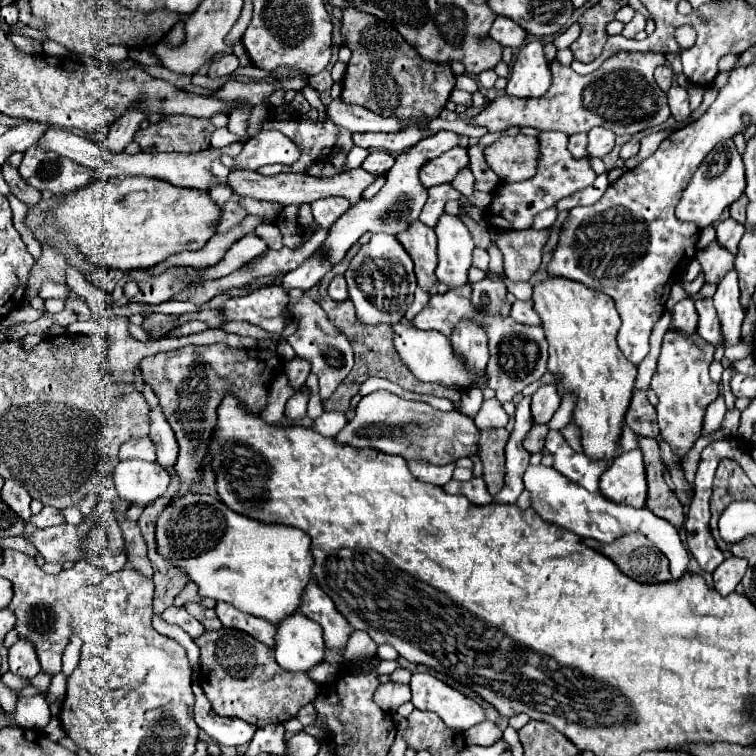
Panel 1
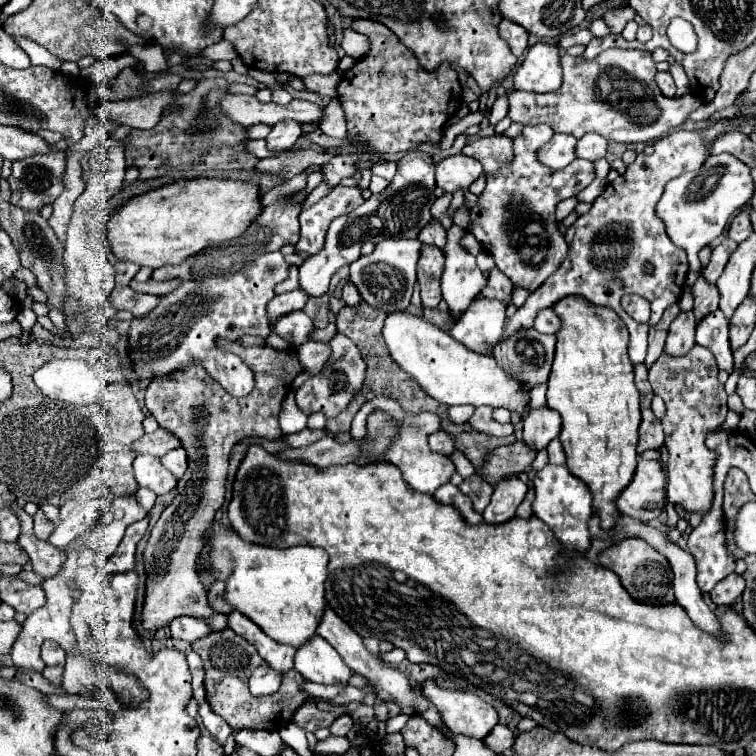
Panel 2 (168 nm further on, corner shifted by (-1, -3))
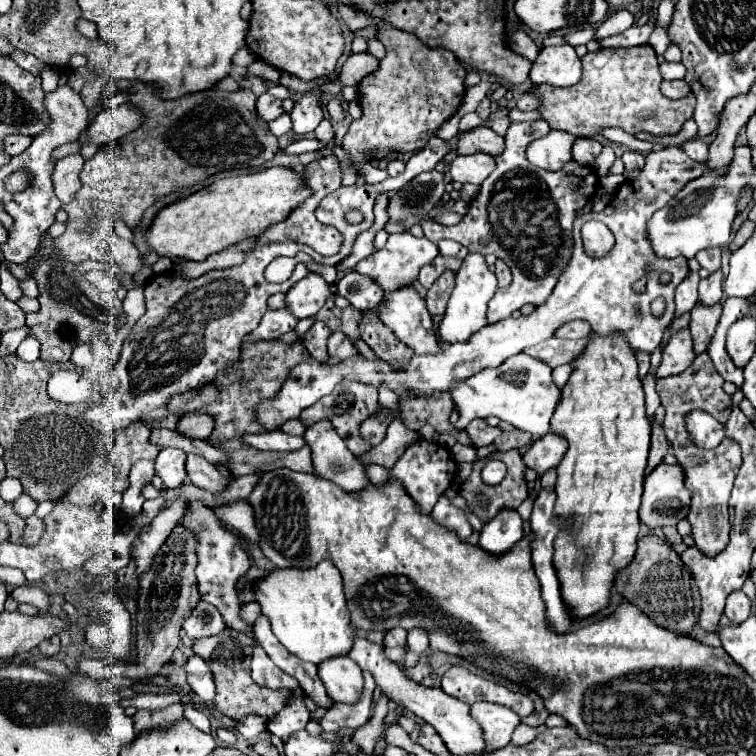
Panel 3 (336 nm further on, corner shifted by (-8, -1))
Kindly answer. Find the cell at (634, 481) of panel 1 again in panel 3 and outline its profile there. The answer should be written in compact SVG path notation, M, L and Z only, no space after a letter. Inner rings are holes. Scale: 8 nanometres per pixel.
M660 464L646 476L640 504L640 522L648 528L676 526L686 518L690 492L684 488L684 472L678 464Z

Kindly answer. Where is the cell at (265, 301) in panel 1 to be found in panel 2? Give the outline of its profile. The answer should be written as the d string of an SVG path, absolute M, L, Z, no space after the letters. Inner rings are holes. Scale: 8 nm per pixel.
M293 312L293 316L285 316L285 320L277 320L277 324L273 324L273 332L289 342L293 340L293 346L305 344L313 330L313 320L305 312Z

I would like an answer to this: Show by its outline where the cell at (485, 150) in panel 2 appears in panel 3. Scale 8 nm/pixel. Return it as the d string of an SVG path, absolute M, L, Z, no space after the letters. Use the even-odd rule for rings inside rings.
M474 128L470 132L460 134L460 142L458 142L458 154L476 154L476 152L486 152L490 156L496 158L496 154L500 154L500 150L504 148L504 140L490 130L490 128Z

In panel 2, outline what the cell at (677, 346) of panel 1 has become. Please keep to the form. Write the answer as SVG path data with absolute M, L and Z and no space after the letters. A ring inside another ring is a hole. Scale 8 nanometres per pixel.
M693 346L687 356L671 358L661 354L649 368L649 382L653 392L663 398L667 414L661 424L665 430L665 448L669 452L667 464L667 500L687 512L707 514L713 506L713 468L717 452L705 446L705 436L725 422L727 392L717 380L717 364L707 348Z

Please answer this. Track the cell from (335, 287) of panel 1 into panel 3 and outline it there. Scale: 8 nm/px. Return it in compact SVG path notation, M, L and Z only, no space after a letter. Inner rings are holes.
M348 272L340 282L338 282L338 292L344 296L354 308L366 312L380 304L384 298L384 290L376 286L376 282L368 276L362 276L358 272Z

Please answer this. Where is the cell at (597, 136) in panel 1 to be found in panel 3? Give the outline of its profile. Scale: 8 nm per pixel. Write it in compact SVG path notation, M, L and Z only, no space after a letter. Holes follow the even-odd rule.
M576 138L572 146L574 160L584 166L592 166L600 152L602 152L602 144L596 138Z

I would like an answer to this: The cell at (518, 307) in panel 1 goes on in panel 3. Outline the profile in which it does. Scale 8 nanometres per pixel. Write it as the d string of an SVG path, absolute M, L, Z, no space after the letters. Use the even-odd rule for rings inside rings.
M572 320L572 322L566 322L564 326L560 326L556 330L556 336L558 338L578 340L578 338L586 338L590 332L592 332L592 328L588 326L588 322L584 322L584 320Z

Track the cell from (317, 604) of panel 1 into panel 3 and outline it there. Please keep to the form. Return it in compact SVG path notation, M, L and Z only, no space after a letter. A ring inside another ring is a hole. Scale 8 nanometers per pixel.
M356 632L356 638L354 638L354 644L352 644L352 650L348 652L348 656L352 660L358 662L358 666L366 672L370 672L376 680L376 686L382 690L382 694L396 702L398 706L414 712L418 718L422 718L424 722L432 724L436 728L436 732L442 736L444 744L448 746L448 750L452 754L470 754L470 752L482 752L486 748L484 744L484 738L482 738L482 730L478 726L476 720L472 720L470 712L468 712L468 704L444 694L442 690L438 688L430 688L430 686L422 686L422 684L416 684L396 662L388 660L386 654L384 654L384 646L382 644L374 644L370 642L366 636L360 636Z

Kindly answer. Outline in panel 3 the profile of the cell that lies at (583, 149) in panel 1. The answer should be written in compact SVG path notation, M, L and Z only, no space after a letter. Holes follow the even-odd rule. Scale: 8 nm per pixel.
M550 130L550 134L546 134L540 140L534 140L528 150L526 150L526 158L544 170L560 170L568 160L572 160L572 142L576 138L568 132L560 132L560 130Z

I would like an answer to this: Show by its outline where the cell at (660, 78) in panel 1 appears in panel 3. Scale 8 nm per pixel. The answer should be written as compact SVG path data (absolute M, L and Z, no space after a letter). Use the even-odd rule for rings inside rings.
M664 80L660 90L670 100L678 100L678 98L684 98L690 94L690 86L686 80Z

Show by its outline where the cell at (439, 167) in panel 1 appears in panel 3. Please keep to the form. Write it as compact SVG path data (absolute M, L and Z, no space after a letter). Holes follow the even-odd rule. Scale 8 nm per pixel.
M470 154L470 156L458 156L450 164L450 176L454 182L460 184L482 184L490 172L494 170L494 158L488 154Z

